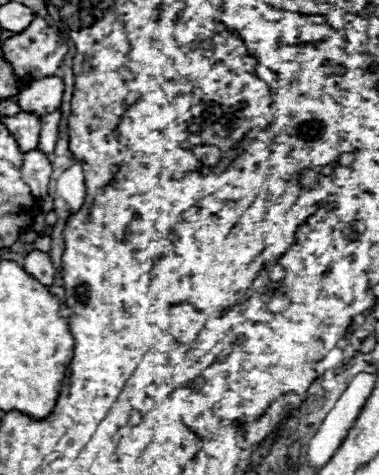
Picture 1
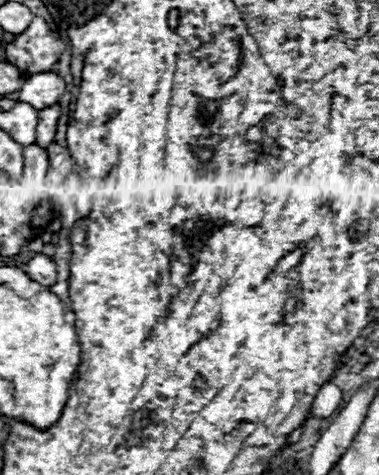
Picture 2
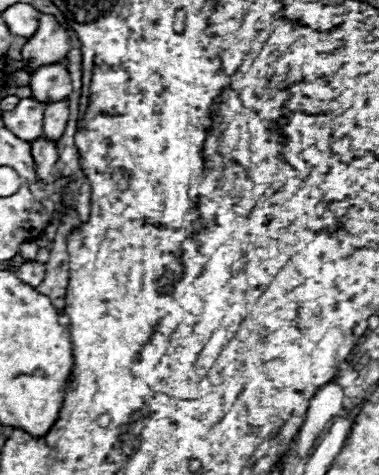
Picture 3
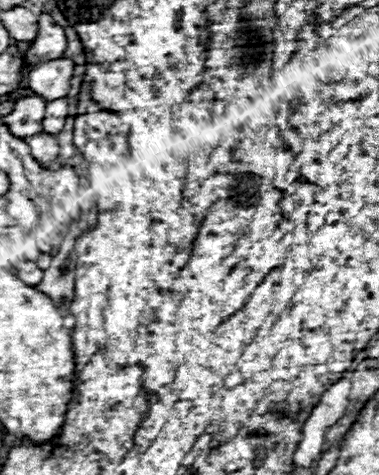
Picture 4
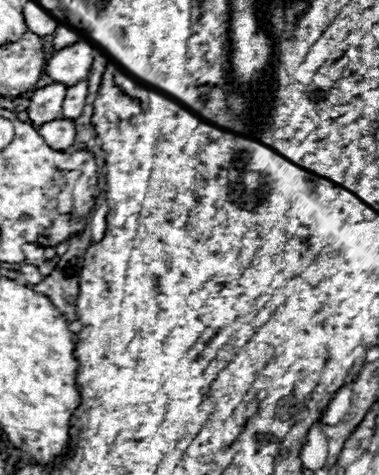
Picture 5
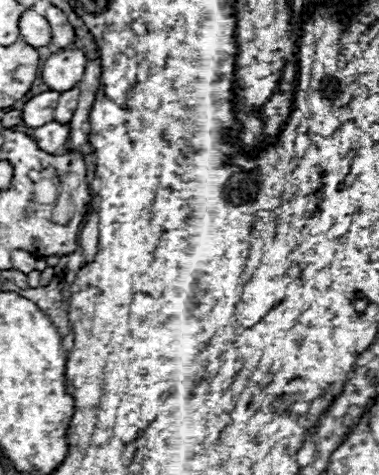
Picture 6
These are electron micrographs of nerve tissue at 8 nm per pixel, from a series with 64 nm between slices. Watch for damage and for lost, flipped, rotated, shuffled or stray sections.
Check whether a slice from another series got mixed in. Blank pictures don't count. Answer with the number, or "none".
none

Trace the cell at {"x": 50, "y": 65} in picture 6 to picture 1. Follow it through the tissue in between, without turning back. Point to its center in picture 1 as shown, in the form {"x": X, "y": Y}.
{"x": 43, "y": 96}

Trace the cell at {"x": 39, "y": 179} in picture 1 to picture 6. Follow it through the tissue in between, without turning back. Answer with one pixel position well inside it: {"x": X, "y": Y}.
{"x": 52, "y": 137}

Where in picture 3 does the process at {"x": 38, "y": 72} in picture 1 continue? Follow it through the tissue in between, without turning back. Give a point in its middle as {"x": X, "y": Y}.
{"x": 52, "y": 43}

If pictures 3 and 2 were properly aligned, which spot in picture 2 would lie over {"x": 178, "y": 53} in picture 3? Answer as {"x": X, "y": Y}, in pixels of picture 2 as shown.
{"x": 173, "y": 52}

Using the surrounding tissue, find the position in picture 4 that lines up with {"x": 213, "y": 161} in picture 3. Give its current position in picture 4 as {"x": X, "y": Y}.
{"x": 217, "y": 158}

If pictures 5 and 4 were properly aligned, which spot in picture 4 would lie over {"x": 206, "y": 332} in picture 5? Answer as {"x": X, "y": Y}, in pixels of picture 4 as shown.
{"x": 201, "y": 334}

